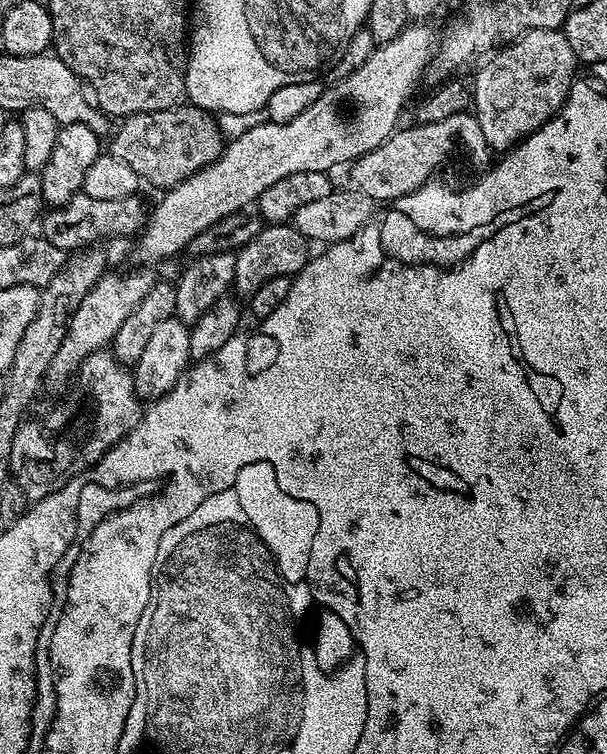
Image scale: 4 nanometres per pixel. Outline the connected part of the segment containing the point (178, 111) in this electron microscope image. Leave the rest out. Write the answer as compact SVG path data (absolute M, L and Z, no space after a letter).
M181 102L174 108L143 112L125 116L119 121L112 136L110 154L118 162L126 162L130 170L140 175L145 185L153 184L159 190L167 190L180 184L190 174L208 170L218 160L218 122L213 113L197 108L191 102Z

